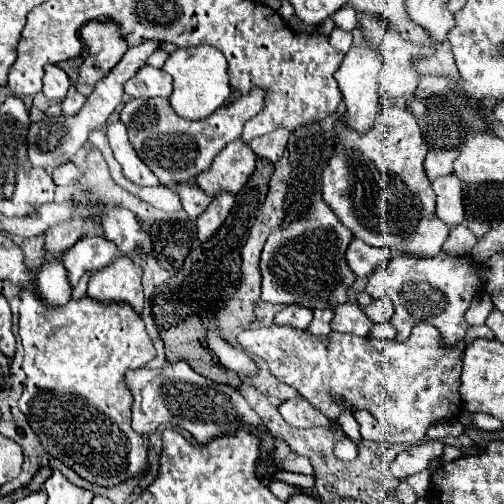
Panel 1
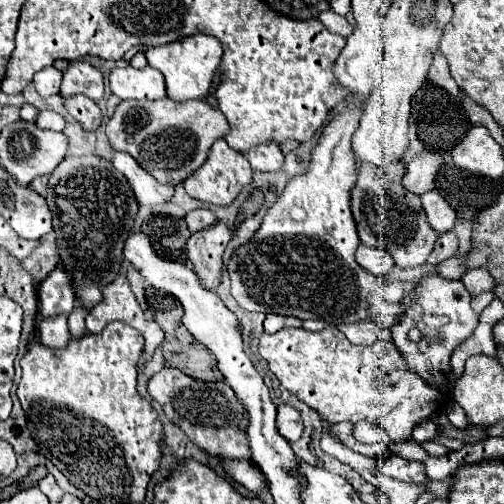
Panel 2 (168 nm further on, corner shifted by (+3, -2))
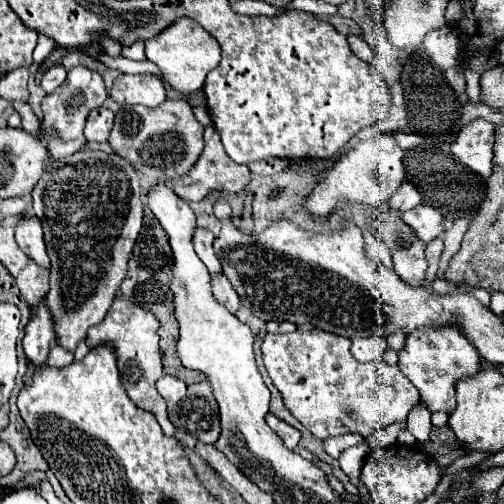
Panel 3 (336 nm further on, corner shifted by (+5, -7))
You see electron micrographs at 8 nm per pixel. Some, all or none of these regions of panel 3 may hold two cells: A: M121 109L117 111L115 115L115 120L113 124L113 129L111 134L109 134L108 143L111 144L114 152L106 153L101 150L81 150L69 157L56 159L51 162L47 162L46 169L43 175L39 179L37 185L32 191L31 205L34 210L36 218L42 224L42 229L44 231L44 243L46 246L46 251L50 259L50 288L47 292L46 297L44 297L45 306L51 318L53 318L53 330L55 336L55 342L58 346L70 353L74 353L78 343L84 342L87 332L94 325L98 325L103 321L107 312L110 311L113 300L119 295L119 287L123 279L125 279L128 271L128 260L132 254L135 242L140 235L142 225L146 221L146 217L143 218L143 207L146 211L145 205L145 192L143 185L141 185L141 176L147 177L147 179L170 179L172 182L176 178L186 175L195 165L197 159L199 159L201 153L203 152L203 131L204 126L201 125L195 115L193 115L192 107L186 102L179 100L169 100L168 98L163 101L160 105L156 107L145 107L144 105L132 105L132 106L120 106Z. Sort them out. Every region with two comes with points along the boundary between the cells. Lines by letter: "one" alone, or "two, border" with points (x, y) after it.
A: two, border (114, 152), (126, 158), (142, 175)

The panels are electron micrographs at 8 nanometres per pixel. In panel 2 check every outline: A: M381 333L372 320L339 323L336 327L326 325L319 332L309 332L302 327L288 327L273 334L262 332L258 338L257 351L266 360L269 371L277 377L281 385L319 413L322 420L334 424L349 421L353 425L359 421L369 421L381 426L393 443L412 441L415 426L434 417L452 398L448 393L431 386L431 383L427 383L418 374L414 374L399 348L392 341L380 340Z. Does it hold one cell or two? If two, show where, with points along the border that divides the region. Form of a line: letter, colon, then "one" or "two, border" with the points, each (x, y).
A: two, border (336, 326), (349, 341), (358, 345), (371, 345), (377, 339), (379, 340)

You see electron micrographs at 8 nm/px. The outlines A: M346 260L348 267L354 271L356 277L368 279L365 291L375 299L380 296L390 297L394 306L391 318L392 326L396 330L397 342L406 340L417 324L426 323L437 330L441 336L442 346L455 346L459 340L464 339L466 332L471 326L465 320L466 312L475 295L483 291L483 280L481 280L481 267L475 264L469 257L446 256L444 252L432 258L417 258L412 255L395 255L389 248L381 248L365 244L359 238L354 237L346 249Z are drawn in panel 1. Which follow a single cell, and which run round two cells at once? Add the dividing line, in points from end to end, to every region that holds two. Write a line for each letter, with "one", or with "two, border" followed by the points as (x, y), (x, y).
A: two, border (392, 254), (383, 265), (367, 277)

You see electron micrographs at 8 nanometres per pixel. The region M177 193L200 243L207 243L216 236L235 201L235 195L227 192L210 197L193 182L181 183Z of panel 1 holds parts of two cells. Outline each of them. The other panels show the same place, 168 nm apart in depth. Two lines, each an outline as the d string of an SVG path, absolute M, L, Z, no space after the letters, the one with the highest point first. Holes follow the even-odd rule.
M193 182L181 183L177 193L182 203L183 210L187 212L189 220L193 223L208 209L213 199L213 197L205 194L205 192L201 188L198 188Z
M227 192L213 197L208 209L193 223L197 240L200 243L207 243L216 236L230 215L234 201L235 195Z

